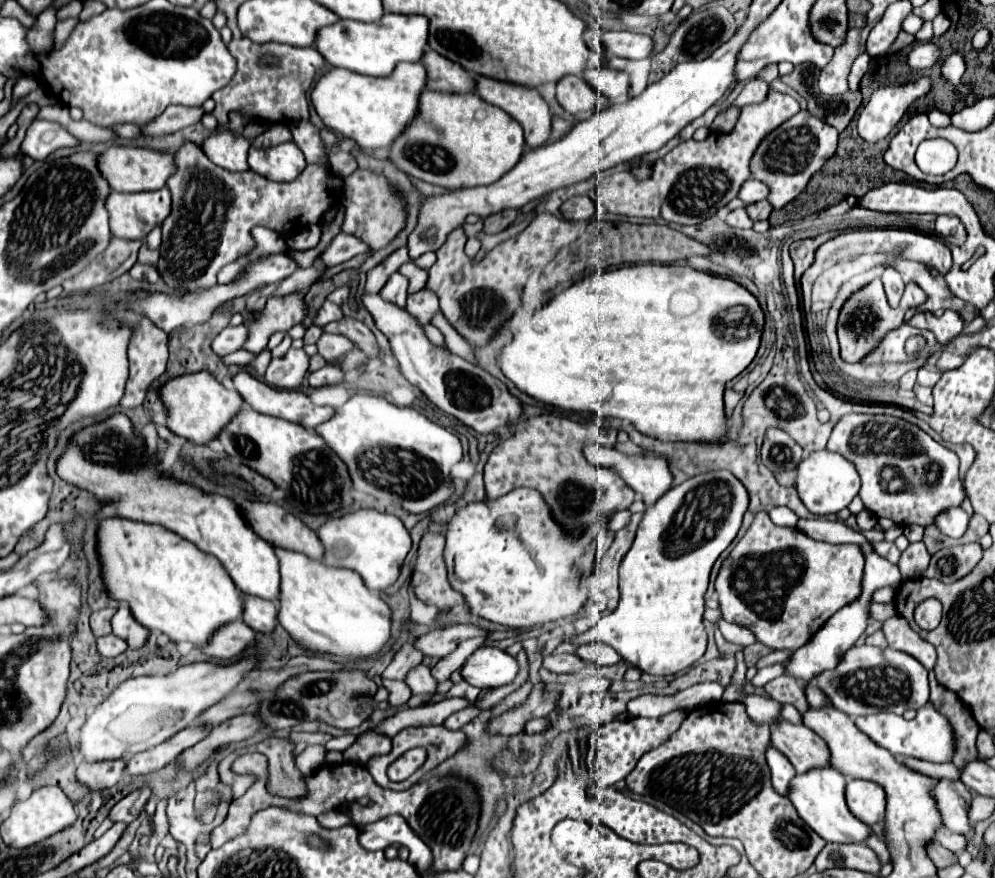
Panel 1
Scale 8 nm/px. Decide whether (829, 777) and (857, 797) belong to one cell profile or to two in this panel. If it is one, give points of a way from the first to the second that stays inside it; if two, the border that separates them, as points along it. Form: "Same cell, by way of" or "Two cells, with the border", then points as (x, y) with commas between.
Two cells, with the border (847, 780), (845, 798), (848, 809), (857, 818), (860, 818), (860, 821), (863, 821), (870, 827)

